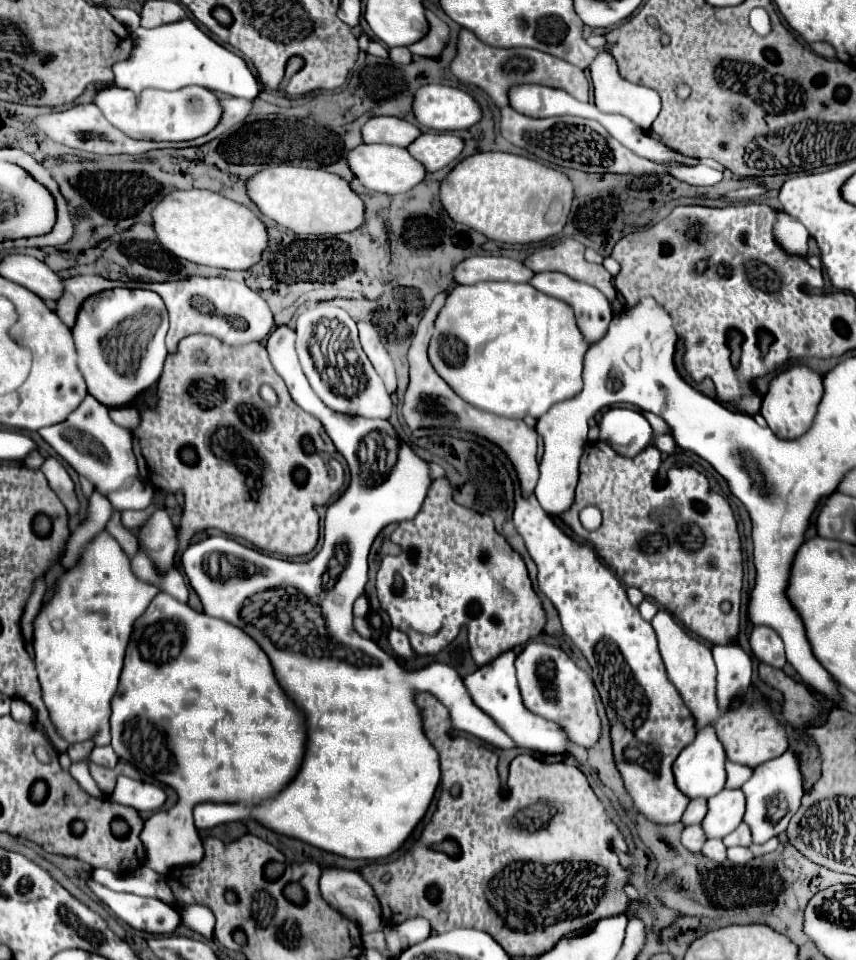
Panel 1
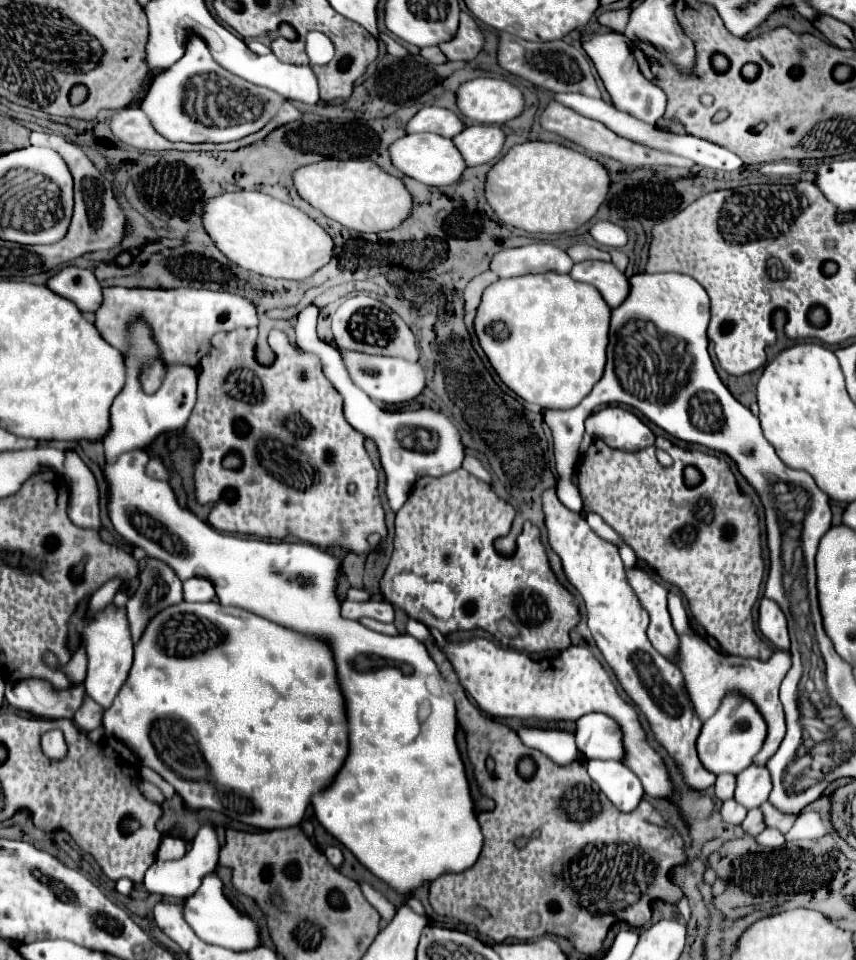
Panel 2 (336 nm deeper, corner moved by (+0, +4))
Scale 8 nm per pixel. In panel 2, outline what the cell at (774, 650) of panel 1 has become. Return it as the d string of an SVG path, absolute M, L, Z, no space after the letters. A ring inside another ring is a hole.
M763 599L759 607L759 619L757 619L759 631L763 637L777 649L789 651L789 633L787 633L787 621L779 605L771 599Z

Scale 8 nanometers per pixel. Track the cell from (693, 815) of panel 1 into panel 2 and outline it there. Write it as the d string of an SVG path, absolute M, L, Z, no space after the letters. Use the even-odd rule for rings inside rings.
M717 775L717 781L713 785L713 797L717 801L731 799L735 791L735 775Z

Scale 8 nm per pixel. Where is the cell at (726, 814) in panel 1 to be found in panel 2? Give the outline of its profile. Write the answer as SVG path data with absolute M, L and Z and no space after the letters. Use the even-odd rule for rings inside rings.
M751 765L745 771L737 775L737 787L735 787L735 799L745 809L755 809L761 803L767 801L771 791L771 777L765 767Z

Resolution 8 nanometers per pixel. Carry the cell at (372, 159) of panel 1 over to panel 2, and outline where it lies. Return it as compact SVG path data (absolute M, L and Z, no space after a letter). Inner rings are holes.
M417 133L417 135L401 137L389 145L389 155L391 155L391 163L403 175L425 185L451 185L465 171L465 161L461 159L461 153L453 147L451 139L433 133Z

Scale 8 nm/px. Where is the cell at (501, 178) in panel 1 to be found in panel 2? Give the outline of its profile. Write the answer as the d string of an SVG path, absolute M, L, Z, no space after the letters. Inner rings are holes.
M527 141L513 145L487 173L485 199L505 225L527 233L565 233L587 223L605 201L609 173L585 153L559 143Z

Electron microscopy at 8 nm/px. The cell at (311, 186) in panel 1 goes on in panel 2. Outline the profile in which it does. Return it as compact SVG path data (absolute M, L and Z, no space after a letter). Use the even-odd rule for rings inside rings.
M325 157L319 163L299 167L293 173L293 185L303 201L319 209L325 217L347 229L363 233L381 233L395 229L411 213L411 195L403 183L381 171L373 161L341 160Z

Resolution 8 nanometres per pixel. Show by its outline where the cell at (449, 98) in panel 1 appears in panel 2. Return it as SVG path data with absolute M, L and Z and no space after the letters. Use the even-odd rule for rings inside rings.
M483 77L461 83L455 97L461 115L477 123L503 125L523 111L521 91L503 79Z

